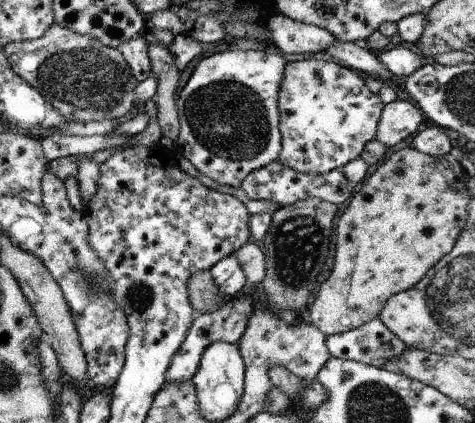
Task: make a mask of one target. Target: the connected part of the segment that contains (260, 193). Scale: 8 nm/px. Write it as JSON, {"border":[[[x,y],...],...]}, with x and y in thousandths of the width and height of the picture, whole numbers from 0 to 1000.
{"border":[[[756,374],[728,388],[726,395],[707,397],[693,414],[638,411],[621,407],[621,400],[604,397],[604,390],[583,376],[575,385],[560,388],[558,395],[526,407],[507,430],[507,442],[528,473],[562,473],[562,478],[587,482],[587,489],[608,487],[629,473],[655,466],[667,466],[712,485],[722,482],[739,463],[739,454],[752,444],[752,435],[766,428],[764,421],[773,416],[773,397],[777,397],[773,381]]]}

